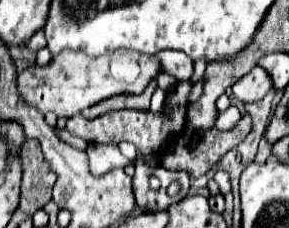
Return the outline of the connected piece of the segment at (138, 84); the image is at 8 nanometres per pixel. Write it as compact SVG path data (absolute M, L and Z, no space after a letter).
M118 49L110 55L88 57L82 51L62 51L44 67L32 65L18 75L18 91L42 113L54 111L58 117L70 119L82 109L88 109L114 95L142 95L152 79L162 73L162 65L154 55Z

